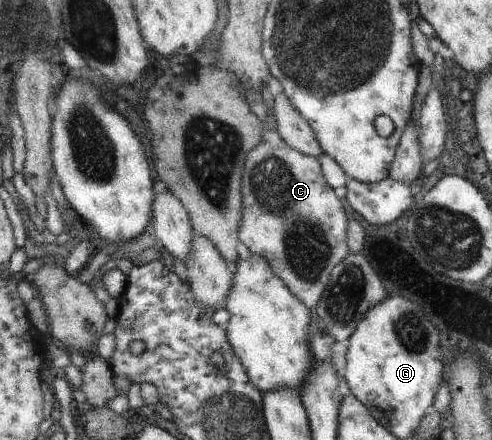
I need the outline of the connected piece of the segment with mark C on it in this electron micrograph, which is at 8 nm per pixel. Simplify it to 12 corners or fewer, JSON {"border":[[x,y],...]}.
{"border":[[265,126],[242,182],[245,251],[317,309],[348,216]]}

